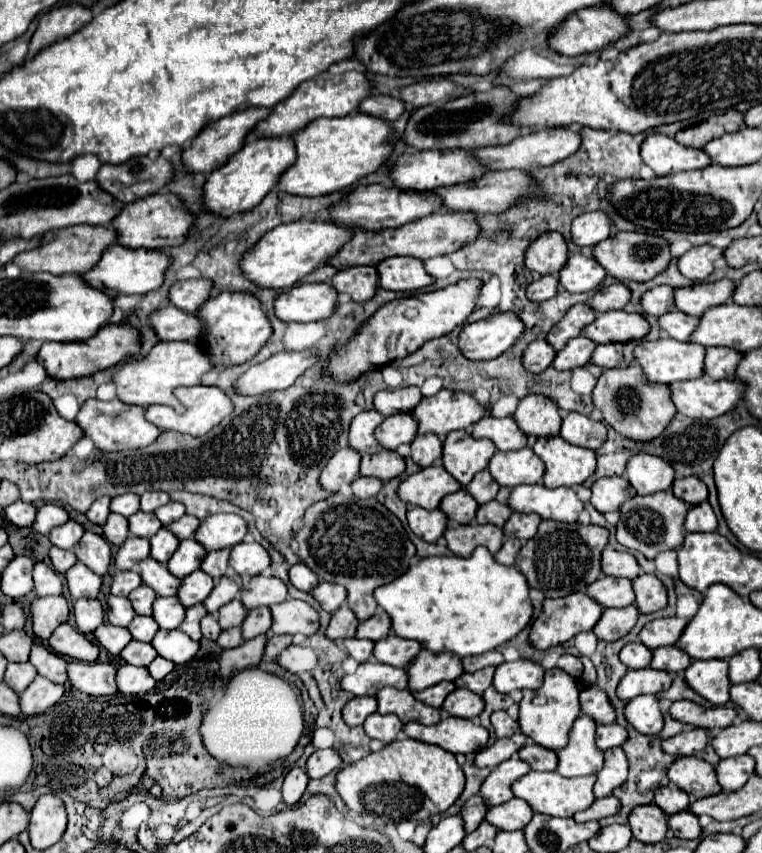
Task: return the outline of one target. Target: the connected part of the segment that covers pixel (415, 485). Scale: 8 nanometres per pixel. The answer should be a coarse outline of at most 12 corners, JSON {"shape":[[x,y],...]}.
{"shape":[[441,464],[407,476],[399,498],[433,510],[461,484]]}

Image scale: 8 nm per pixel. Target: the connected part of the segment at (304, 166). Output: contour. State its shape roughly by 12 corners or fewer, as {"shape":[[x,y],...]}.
{"shape":[[355,112],[293,134],[279,188],[339,192],[391,158],[391,124]]}

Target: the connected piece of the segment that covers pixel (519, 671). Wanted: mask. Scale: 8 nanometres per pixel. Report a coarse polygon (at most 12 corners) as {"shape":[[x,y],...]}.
{"shape":[[533,660],[503,662],[493,686],[509,694],[543,684],[543,666]]}

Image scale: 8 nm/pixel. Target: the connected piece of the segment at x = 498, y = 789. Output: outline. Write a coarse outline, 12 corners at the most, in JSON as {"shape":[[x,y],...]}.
{"shape":[[517,754],[501,762],[483,782],[489,806],[513,798],[513,782],[531,766]]}

